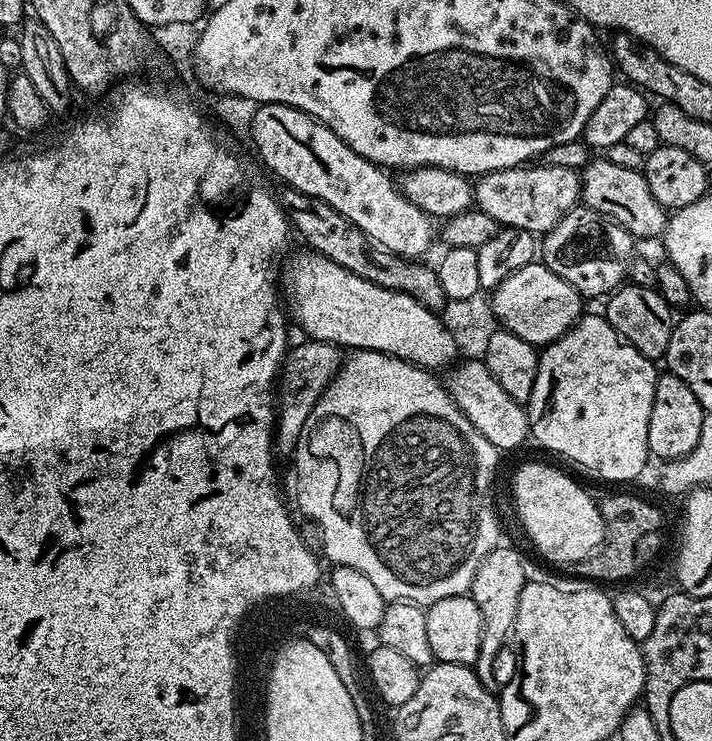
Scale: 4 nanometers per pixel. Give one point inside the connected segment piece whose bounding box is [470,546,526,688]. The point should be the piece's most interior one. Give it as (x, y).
(500, 577)

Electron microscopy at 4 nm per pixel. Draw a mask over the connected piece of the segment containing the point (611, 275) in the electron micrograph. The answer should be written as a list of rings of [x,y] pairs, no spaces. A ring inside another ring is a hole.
[[[577,206],[566,213],[550,231],[543,233],[538,244],[539,259],[558,278],[570,282],[581,297],[607,297],[625,283],[628,261],[634,255],[634,237],[613,220],[605,220],[594,210]]]

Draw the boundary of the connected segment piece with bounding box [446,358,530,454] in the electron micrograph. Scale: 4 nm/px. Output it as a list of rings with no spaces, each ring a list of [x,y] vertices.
[[[476,358],[466,361],[465,364],[459,364],[457,363],[447,373],[449,376],[448,380],[446,379],[446,387],[458,410],[462,410],[466,418],[470,418],[470,426],[474,426],[474,430],[478,430],[478,434],[482,434],[486,442],[490,442],[504,454],[507,454],[511,448],[518,447],[524,439],[527,441],[530,433],[525,405],[514,402],[514,398],[510,398],[510,394],[506,394],[502,386],[498,386],[494,374],[490,374],[483,359]]]

